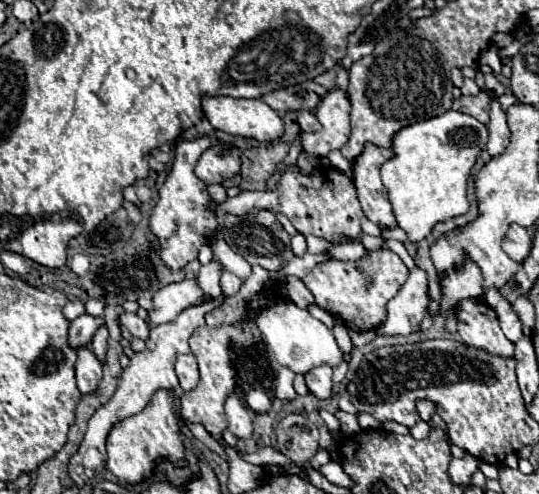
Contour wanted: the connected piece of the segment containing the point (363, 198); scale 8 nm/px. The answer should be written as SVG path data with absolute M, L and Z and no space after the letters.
M366 144L364 152L354 160L354 186L358 190L358 200L364 214L376 222L380 228L394 228L396 220L392 206L386 200L386 190L380 180L380 166L392 156L390 148L378 148Z

